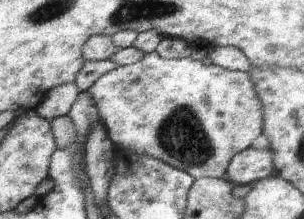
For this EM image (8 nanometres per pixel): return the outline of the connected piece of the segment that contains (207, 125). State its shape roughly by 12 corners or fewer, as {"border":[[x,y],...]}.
{"border":[[153,51],[87,92],[117,149],[199,177],[263,139],[248,72]]}

